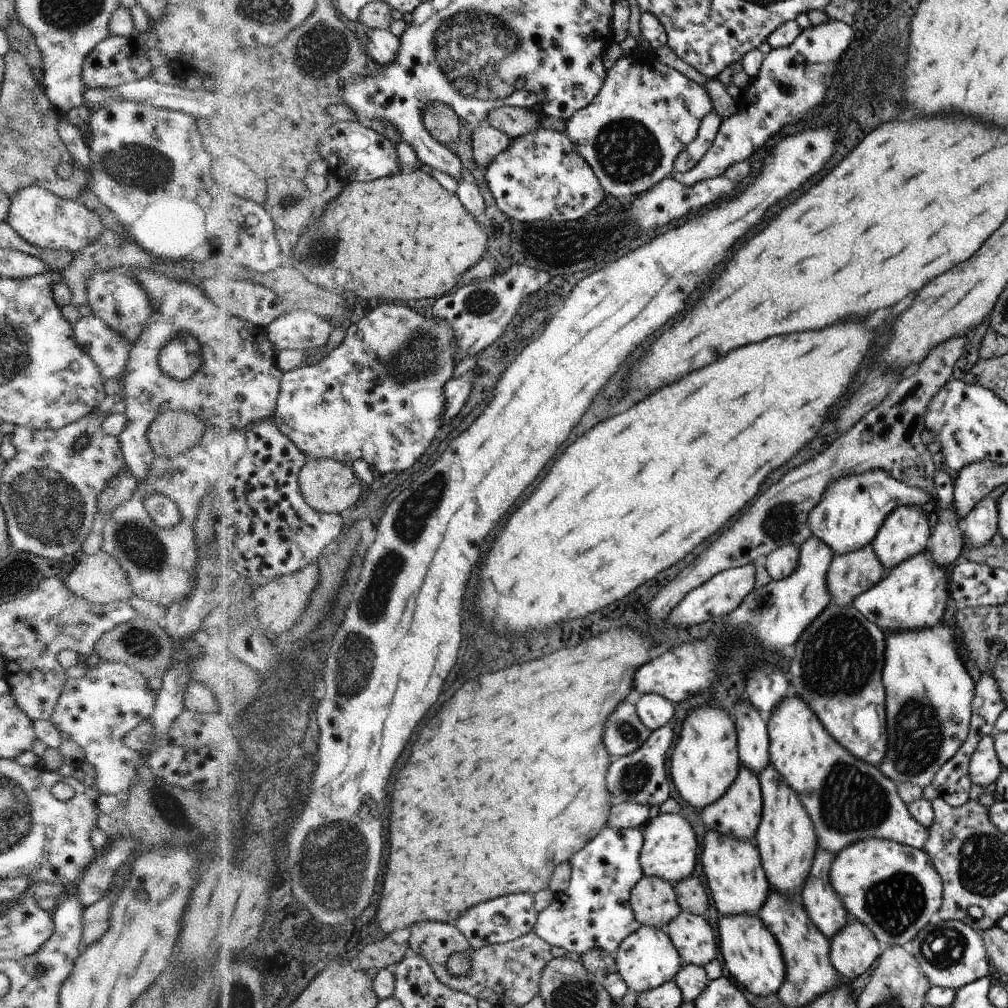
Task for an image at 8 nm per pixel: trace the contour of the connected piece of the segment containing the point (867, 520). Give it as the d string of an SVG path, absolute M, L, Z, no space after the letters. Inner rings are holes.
M870 470L864 474L840 478L822 494L822 500L811 510L810 525L816 538L832 548L835 555L846 554L868 546L879 534L884 521L904 504L930 508L932 494L892 478L887 471Z

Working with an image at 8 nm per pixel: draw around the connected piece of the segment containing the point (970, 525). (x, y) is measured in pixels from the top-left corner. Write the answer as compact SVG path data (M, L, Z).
M984 497L982 501L979 501L975 505L975 508L971 510L970 513L966 514L964 517L964 522L966 522L966 530L963 534L963 546L961 554L963 555L966 550L964 548L978 548L978 546L988 546L990 544L993 536L996 534L996 531L999 530L999 507L996 499Z

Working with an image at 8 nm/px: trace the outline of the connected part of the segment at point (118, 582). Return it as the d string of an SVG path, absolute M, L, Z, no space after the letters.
M98 550L95 554L88 556L80 555L77 565L69 574L65 584L74 596L80 596L80 598L96 604L128 600L133 595L127 574L120 568L116 558L112 554L108 554L108 552L104 552L104 550Z

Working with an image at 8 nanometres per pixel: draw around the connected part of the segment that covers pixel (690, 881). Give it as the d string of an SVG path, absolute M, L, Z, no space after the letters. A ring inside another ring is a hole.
M688 876L674 884L675 893L682 912L691 911L692 914L707 914L711 911L708 906L708 894L704 882L698 876Z

